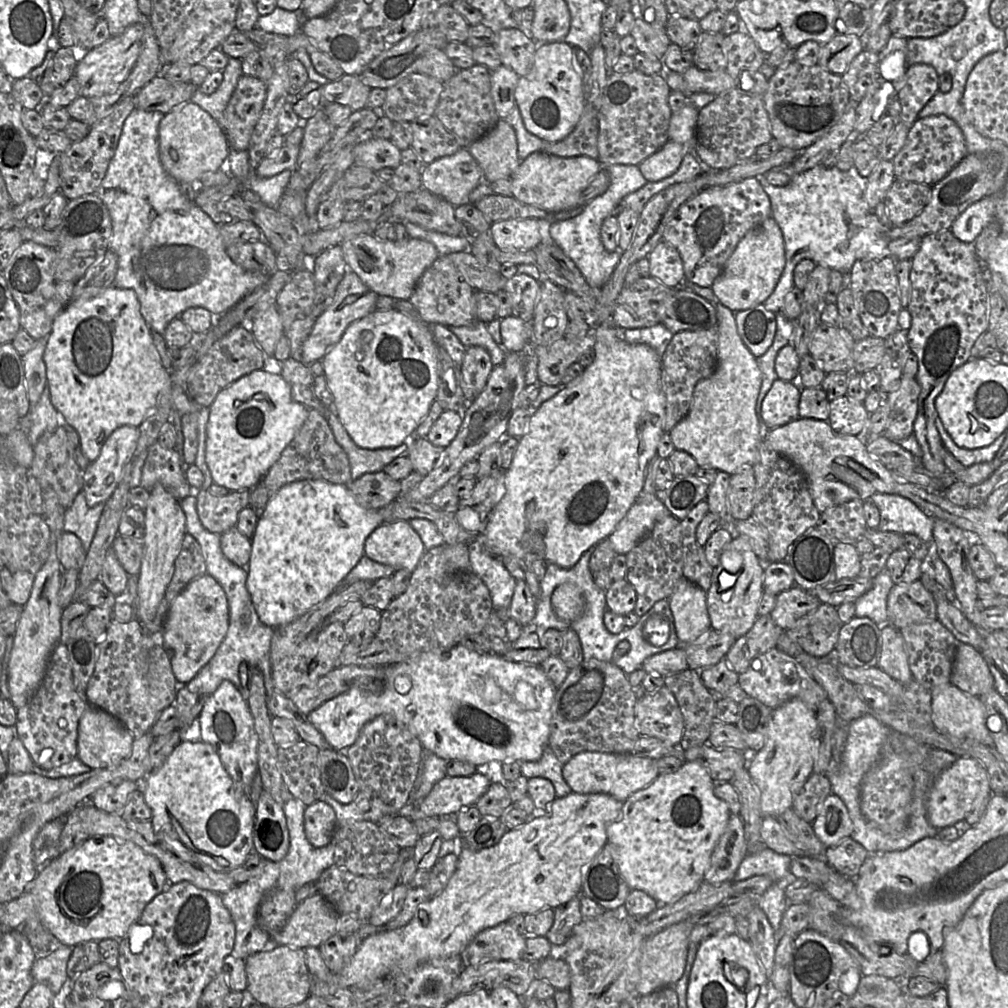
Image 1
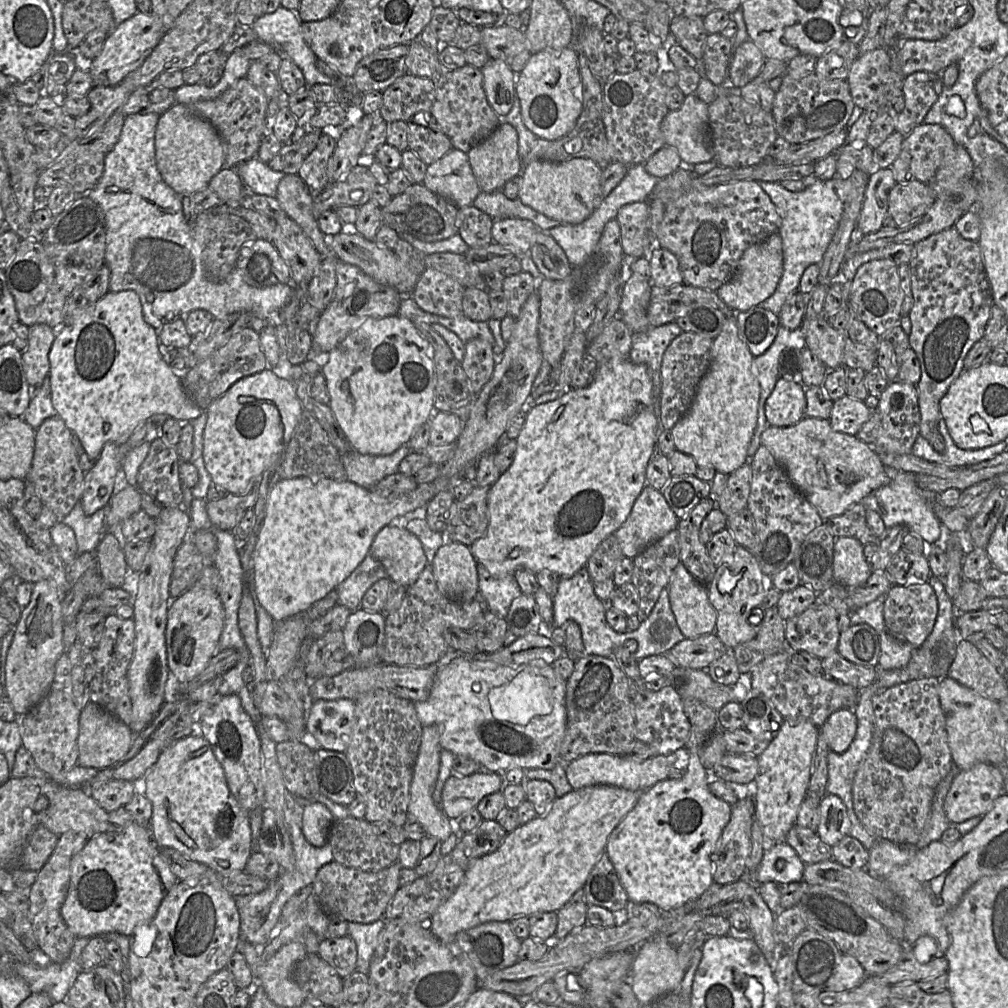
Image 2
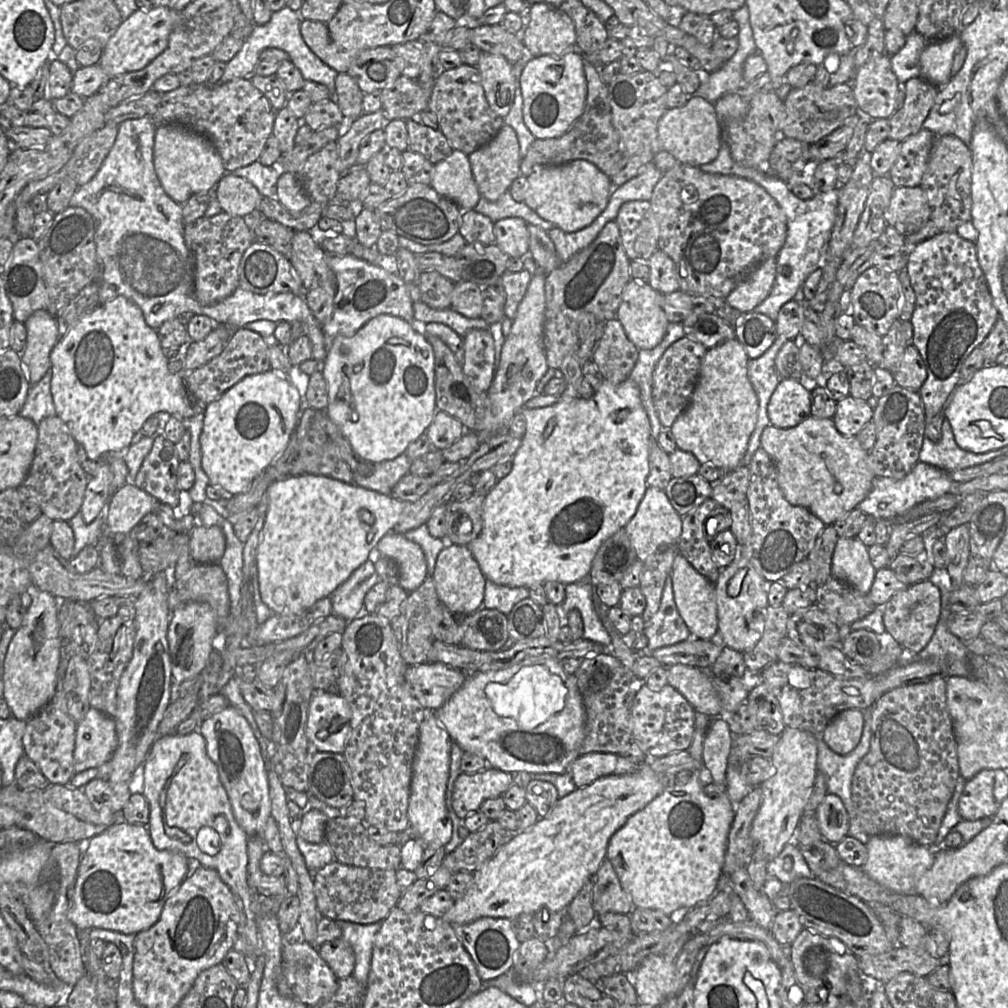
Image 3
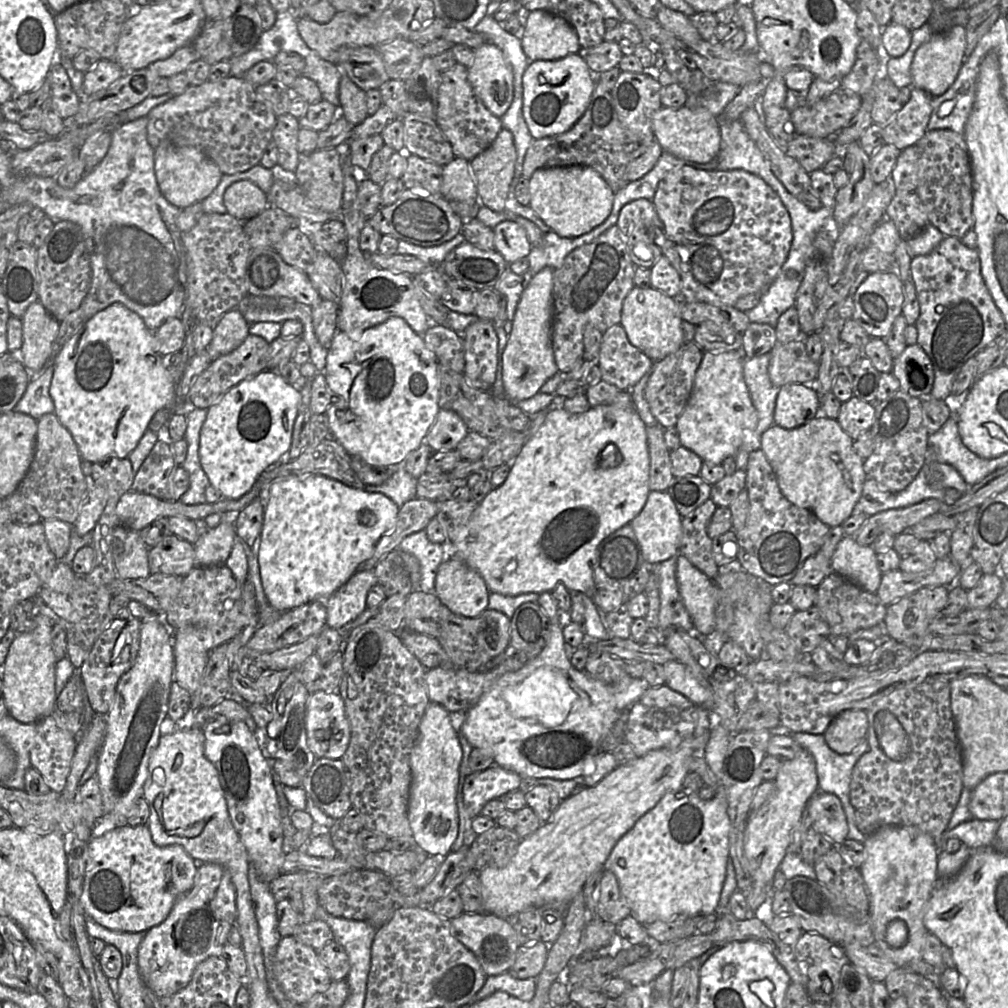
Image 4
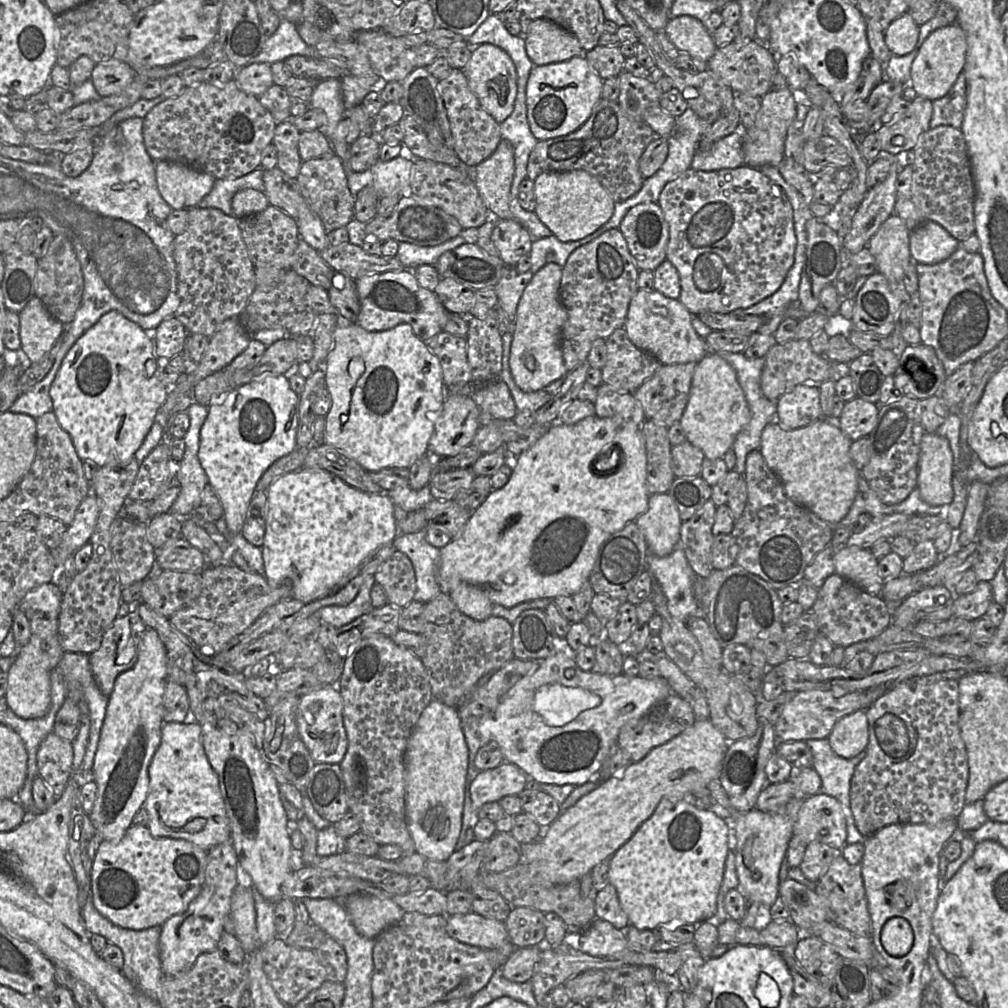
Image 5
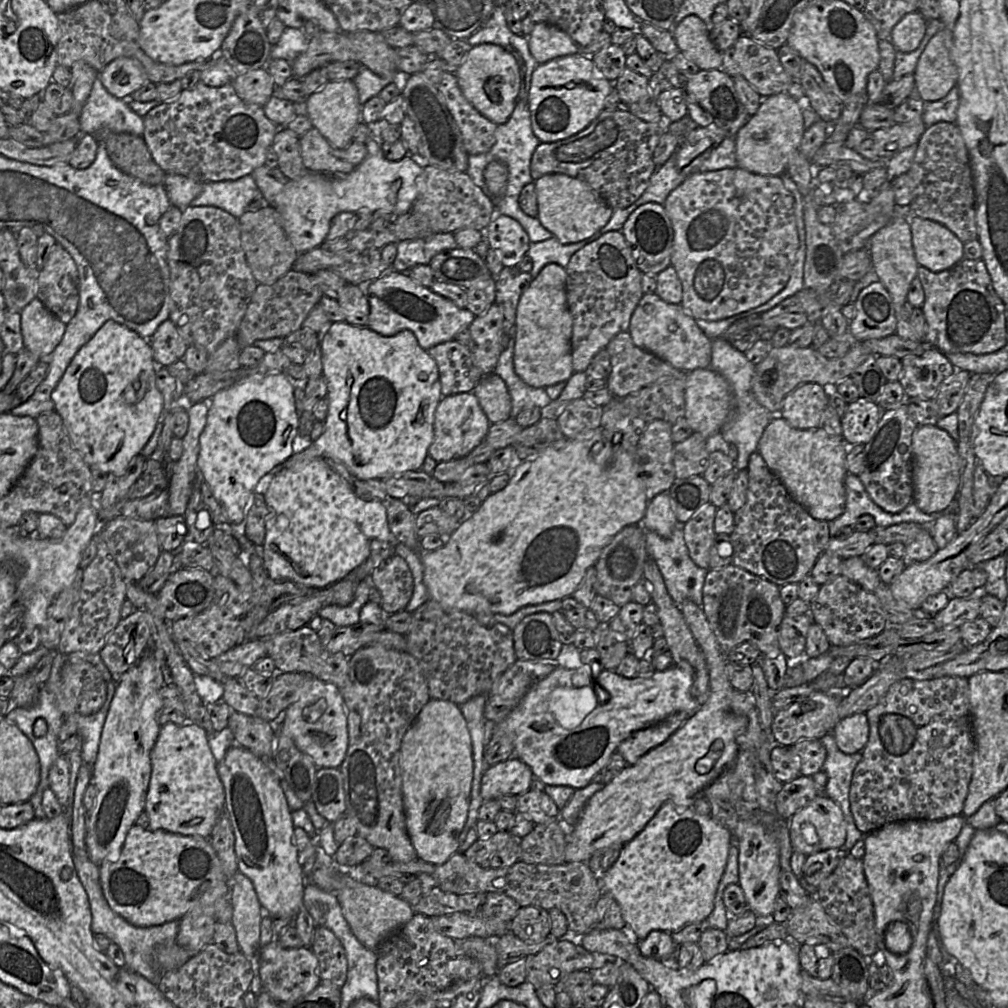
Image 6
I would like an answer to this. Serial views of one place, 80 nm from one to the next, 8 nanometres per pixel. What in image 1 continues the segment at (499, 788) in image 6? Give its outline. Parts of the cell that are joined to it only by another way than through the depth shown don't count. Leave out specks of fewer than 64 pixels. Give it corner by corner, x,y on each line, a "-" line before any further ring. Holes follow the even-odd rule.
480,772
471,776
445,776
423,800
409,807
409,818
415,821
429,816
455,817
464,808
475,805
491,783

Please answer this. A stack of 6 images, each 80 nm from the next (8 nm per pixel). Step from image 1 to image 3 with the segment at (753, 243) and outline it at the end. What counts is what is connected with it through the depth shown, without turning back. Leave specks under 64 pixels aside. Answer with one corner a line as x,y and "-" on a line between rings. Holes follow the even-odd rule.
776,258
765,260
730,292
725,298
726,303
741,313
752,312
769,296
776,272

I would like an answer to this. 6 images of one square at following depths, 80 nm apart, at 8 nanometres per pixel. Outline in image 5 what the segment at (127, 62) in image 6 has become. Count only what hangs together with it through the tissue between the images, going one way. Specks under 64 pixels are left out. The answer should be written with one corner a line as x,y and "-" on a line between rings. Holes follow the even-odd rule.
112,59
95,64
90,80
101,97
120,93
128,86
136,72
127,63

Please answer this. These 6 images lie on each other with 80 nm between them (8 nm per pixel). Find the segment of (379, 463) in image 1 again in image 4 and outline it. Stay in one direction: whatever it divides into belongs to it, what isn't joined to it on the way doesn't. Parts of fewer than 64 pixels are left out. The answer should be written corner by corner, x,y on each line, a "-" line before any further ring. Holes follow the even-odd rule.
404,462
395,466
385,466
394,467
394,472
391,477
382,485
366,485
365,491
381,493
393,500
399,507
402,507
406,502
417,498
417,479
412,477
404,468

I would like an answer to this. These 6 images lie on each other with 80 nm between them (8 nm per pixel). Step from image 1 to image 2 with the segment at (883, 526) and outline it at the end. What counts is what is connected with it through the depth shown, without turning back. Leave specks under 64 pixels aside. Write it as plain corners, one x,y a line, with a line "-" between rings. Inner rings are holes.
887,467
886,472
889,482
872,491
860,503
865,509
877,512
887,529
895,525
904,525
926,543
932,544
939,540
942,524
934,514
933,505
939,501
940,493
921,488
917,484
915,473
899,471
892,467

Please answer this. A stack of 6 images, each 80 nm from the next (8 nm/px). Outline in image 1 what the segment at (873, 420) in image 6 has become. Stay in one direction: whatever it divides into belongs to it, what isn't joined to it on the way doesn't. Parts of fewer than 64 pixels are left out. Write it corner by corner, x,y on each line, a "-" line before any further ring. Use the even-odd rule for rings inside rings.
844,395
830,401
827,421
837,434
862,436
870,415
863,402

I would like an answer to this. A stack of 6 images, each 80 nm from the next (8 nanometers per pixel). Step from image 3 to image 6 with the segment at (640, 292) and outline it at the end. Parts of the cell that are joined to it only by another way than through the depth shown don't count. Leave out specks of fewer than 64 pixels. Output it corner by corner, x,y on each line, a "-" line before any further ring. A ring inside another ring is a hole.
656,293
642,296
633,311
627,331
636,346
651,352
681,371
691,372
710,367
712,340
703,333
692,315
680,304
667,303

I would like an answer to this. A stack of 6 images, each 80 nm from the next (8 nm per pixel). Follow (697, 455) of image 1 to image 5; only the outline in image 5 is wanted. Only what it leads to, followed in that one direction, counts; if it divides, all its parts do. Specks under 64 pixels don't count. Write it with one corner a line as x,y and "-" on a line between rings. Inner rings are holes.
708,352
696,364
689,400
680,419
686,440
700,448
706,459
723,458
737,434
749,423
751,412
736,371
716,352

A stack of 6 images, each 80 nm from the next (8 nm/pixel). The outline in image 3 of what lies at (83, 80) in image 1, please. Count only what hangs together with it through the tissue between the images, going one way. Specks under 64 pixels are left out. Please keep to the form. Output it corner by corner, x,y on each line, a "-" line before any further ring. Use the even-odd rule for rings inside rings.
167,7
137,9
125,19
107,44
102,48
98,64
112,79
127,72
144,68
161,54
168,44
169,35
178,20
178,12

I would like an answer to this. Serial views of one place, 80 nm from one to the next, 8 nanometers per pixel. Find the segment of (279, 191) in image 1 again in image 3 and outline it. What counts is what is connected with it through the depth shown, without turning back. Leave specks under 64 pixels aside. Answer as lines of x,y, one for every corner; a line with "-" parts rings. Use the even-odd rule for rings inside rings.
257,160
227,173
243,177
252,183
262,197
276,198
276,183
282,170
278,167
277,161
270,166
265,166

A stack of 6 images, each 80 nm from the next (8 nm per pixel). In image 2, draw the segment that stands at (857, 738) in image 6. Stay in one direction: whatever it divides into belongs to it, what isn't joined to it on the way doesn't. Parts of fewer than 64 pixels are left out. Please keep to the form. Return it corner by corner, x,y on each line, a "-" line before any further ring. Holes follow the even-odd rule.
840,709
830,715
821,727
829,750
837,754
844,753
855,738
857,718
854,710

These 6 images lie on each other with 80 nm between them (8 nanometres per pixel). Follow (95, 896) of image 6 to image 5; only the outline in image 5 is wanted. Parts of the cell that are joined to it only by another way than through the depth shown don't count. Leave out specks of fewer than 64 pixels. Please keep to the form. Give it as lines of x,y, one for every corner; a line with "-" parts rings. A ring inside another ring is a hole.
91,889
86,896
86,902
82,910
86,930
90,934
103,936
108,943
119,947
123,954
122,974
139,991
159,1002
161,992
161,961
159,956
159,939
161,926
154,926
144,930
130,930
114,925
107,918
102,916
94,907
92,902

